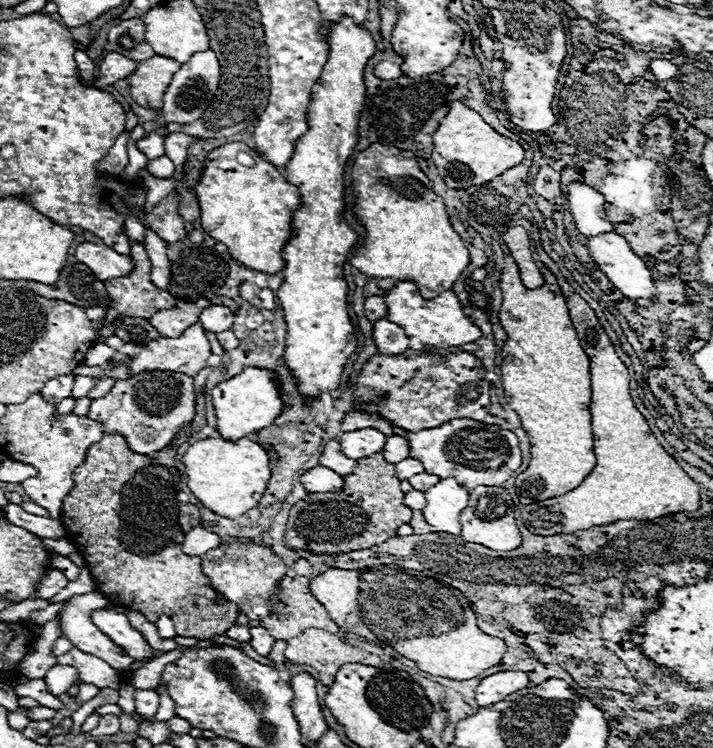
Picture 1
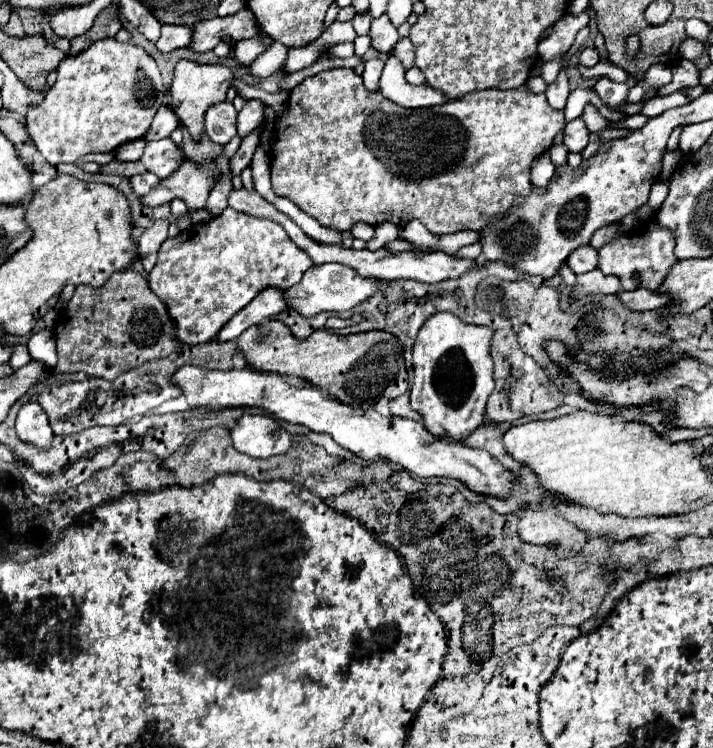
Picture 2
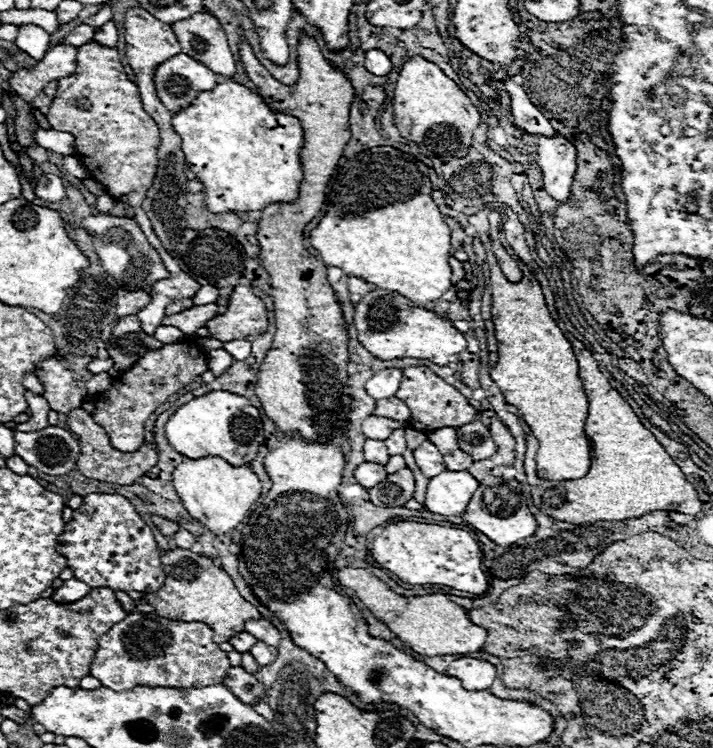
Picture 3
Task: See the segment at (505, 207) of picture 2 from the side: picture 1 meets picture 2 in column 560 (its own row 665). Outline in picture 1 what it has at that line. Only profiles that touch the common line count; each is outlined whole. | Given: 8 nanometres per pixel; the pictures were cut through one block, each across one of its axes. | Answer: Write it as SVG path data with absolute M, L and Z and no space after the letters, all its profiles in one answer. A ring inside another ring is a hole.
M90 592L90 594L80 594L80 596L72 596L66 600L66 604L60 608L60 630L62 630L62 636L68 638L74 648L86 652L86 654L94 654L96 658L102 658L104 662L108 662L112 668L116 668L118 672L124 672L124 676L130 672L132 668L132 658L128 658L124 654L124 650L120 650L106 634L102 634L98 630L98 626L94 626L92 622L92 610L96 610L98 606L106 606L108 600L100 594L100 592Z

